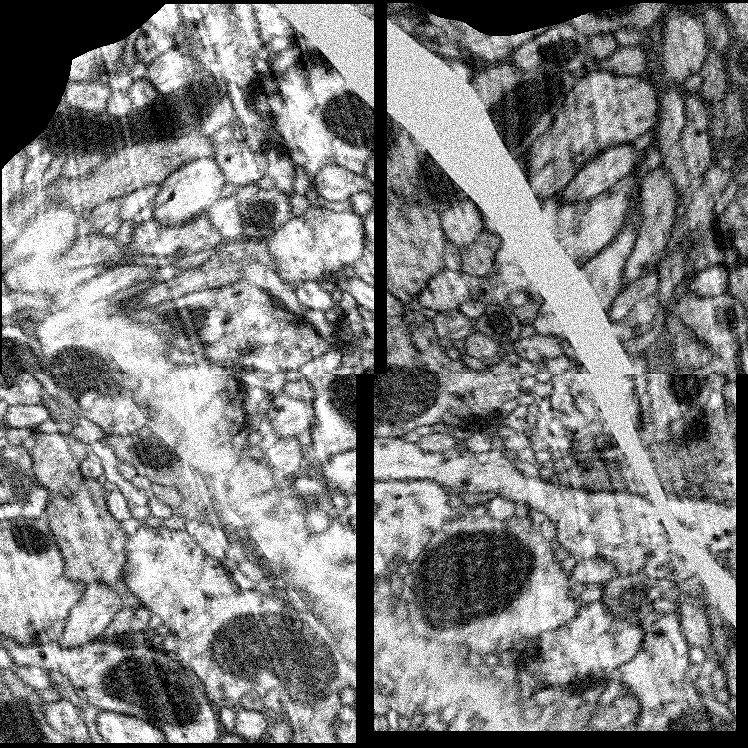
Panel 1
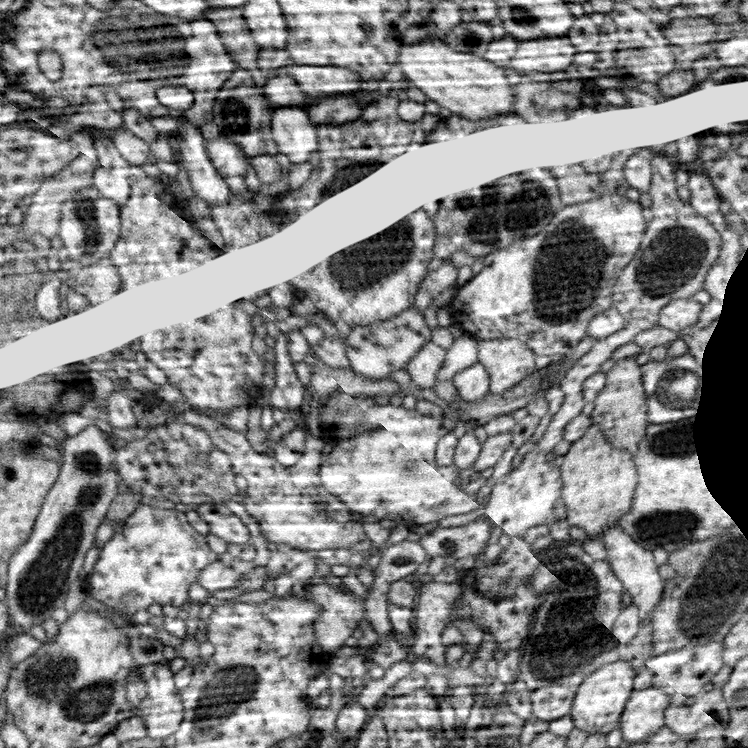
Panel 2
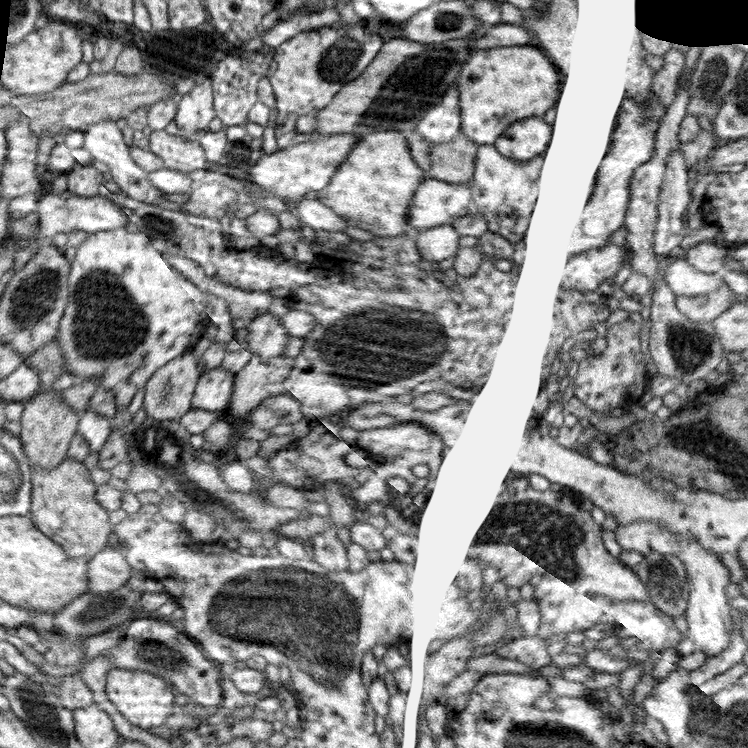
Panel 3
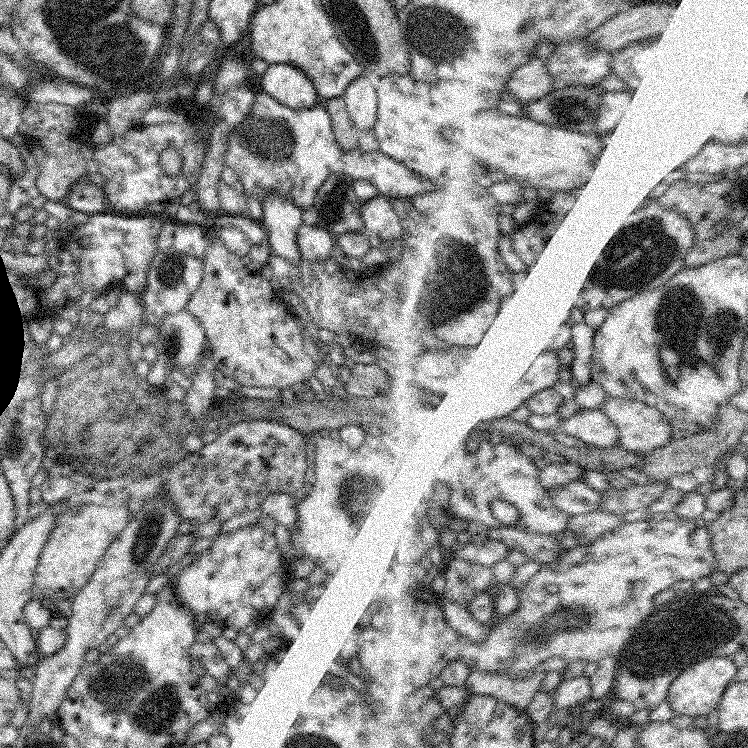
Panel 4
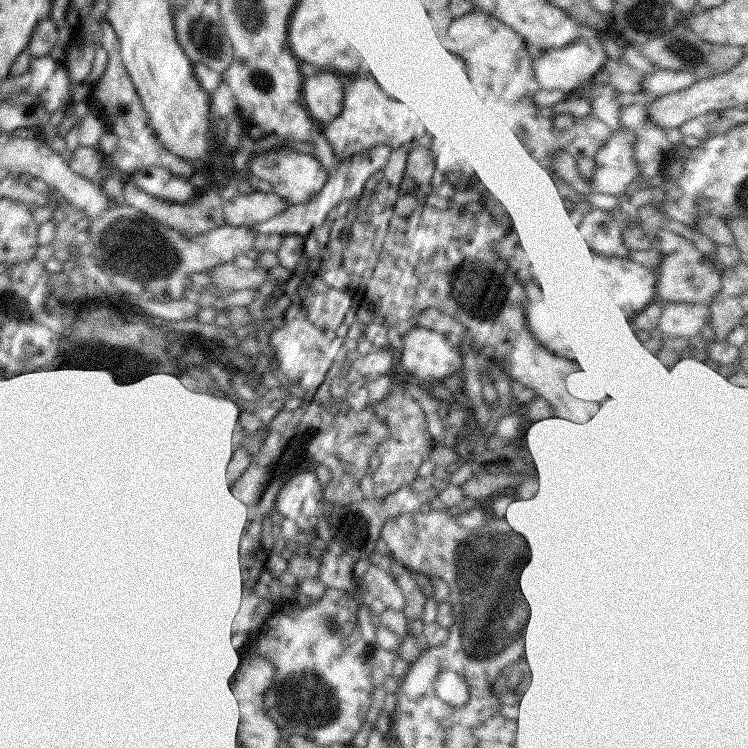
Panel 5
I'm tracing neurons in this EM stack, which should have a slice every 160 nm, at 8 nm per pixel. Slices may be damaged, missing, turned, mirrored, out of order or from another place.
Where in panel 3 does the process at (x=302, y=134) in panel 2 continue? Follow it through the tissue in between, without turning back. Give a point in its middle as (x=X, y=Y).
(x=436, y=244)

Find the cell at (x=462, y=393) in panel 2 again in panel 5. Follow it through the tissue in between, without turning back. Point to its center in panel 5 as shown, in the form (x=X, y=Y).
(x=615, y=285)

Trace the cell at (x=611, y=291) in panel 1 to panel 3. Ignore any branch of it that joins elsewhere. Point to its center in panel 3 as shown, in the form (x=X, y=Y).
(x=631, y=145)

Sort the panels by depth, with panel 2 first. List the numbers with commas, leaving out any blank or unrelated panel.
2, 4, 1, 3, 5

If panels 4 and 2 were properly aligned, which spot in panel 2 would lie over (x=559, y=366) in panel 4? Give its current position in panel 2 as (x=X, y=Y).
(x=442, y=313)

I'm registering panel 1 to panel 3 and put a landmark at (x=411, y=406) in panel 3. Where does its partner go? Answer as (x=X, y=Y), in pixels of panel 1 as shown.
(x=419, y=449)

